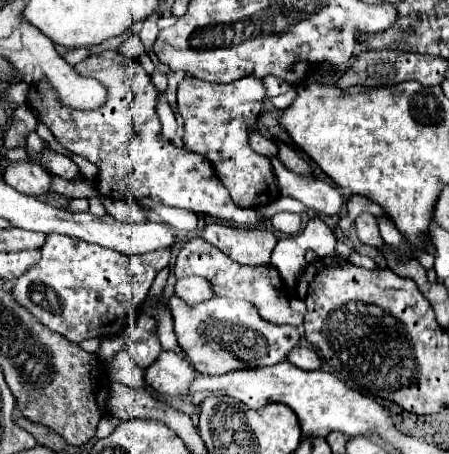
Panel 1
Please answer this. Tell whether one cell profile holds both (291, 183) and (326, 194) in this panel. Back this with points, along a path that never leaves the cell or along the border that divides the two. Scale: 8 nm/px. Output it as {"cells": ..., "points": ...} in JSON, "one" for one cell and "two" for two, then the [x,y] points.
{"cells":"one","points":[[309,192]]}

